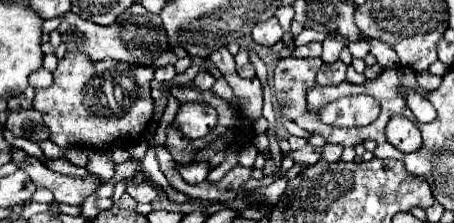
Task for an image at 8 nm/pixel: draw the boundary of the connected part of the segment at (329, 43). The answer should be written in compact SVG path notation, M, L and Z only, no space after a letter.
M327 37L323 41L323 55L321 55L323 63L335 63L335 61L339 61L339 55L341 55L341 51L347 45L349 45L349 41L343 39L343 37Z

